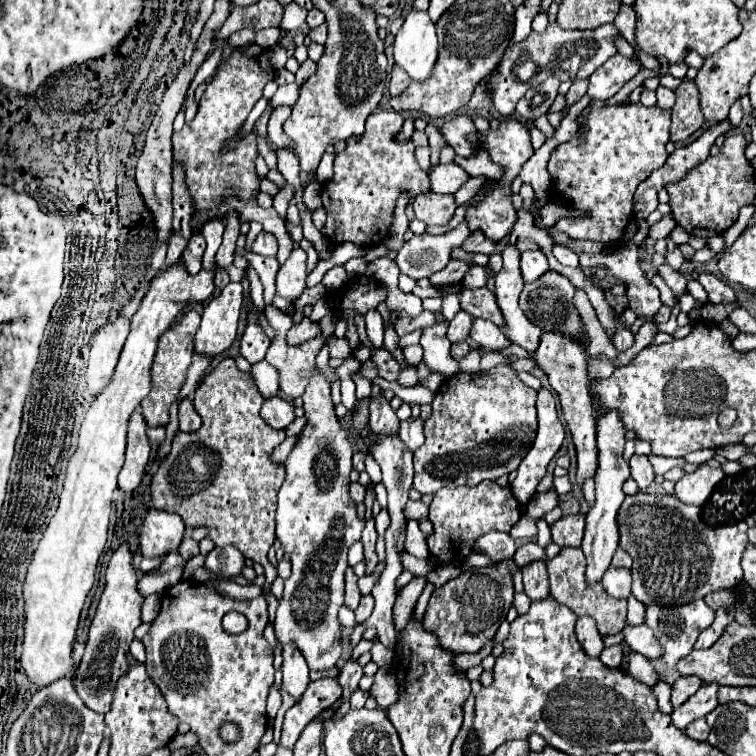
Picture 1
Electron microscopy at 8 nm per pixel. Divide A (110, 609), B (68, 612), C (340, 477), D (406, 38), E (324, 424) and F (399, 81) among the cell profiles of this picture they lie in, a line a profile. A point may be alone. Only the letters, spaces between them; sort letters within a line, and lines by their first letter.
A
B
C E
D
F

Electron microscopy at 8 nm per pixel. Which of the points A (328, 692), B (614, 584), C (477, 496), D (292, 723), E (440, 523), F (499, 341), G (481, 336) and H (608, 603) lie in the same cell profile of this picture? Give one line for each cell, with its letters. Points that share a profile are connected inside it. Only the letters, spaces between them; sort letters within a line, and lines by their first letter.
A D
B
C E
F G
H

